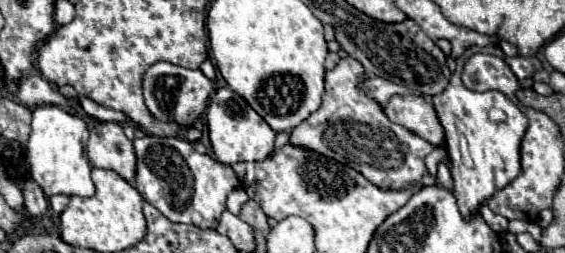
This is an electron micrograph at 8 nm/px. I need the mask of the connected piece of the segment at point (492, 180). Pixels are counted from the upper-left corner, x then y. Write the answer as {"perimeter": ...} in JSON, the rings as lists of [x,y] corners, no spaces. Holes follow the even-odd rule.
{"perimeter":[[[496,45],[474,47],[456,59],[456,71],[452,73],[450,85],[440,95],[432,97],[436,115],[446,131],[446,151],[448,151],[448,159],[450,159],[452,179],[454,179],[452,193],[454,193],[464,217],[470,217],[474,211],[478,211],[482,201],[488,201],[498,189],[506,187],[520,173],[520,141],[528,127],[526,115],[502,91],[478,93],[478,91],[470,91],[464,87],[460,73],[462,73],[462,65],[466,63],[466,57],[472,53],[490,53],[490,55],[504,57],[504,61],[512,67],[512,71],[518,79],[528,79],[536,71],[542,69],[542,63],[538,57],[532,57],[532,61],[522,55],[508,57]],[[490,109],[504,111],[506,121],[502,121],[502,123],[490,121],[490,117],[488,117]]]}

